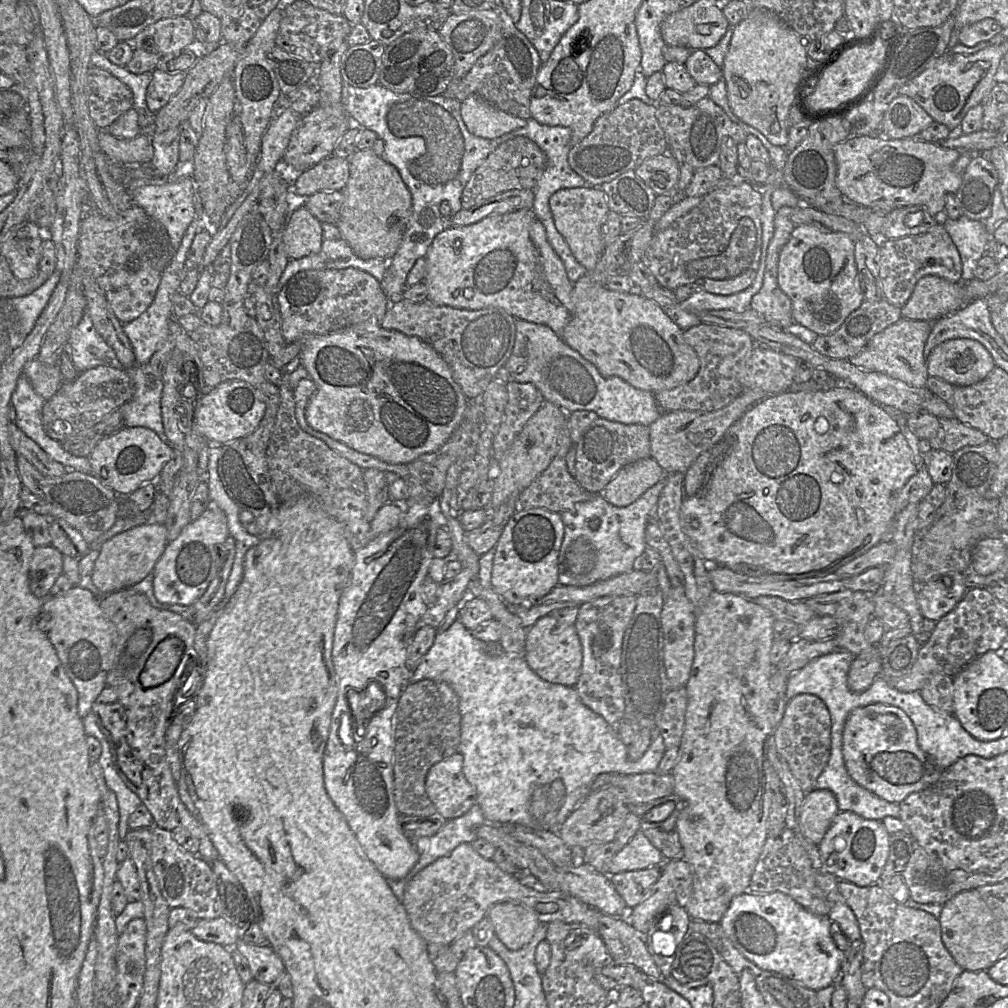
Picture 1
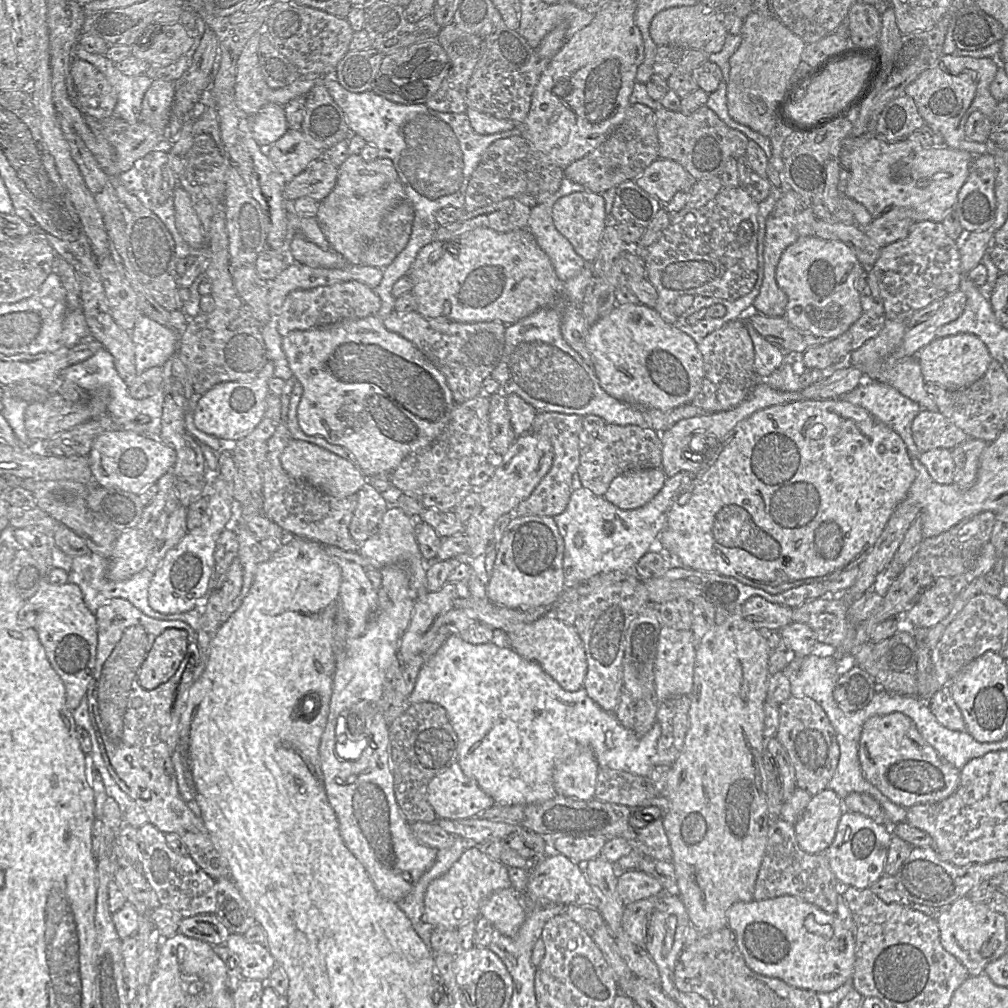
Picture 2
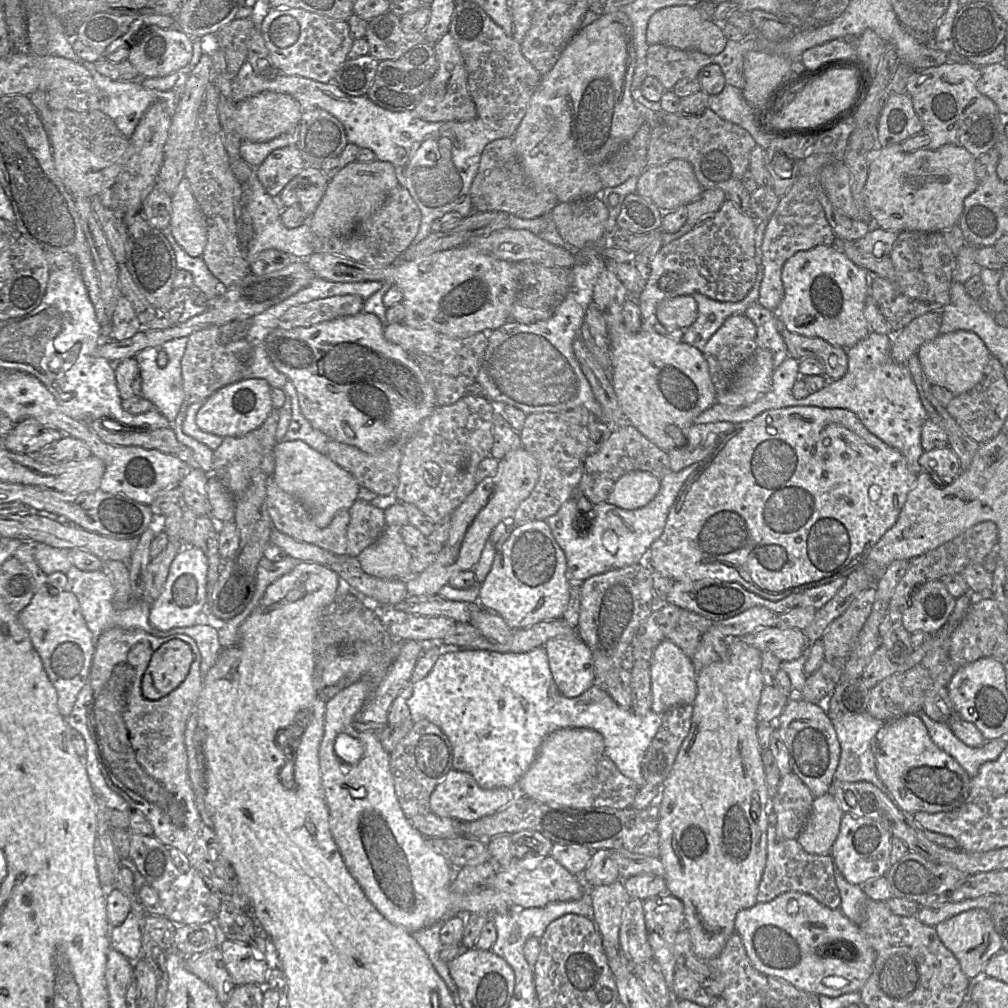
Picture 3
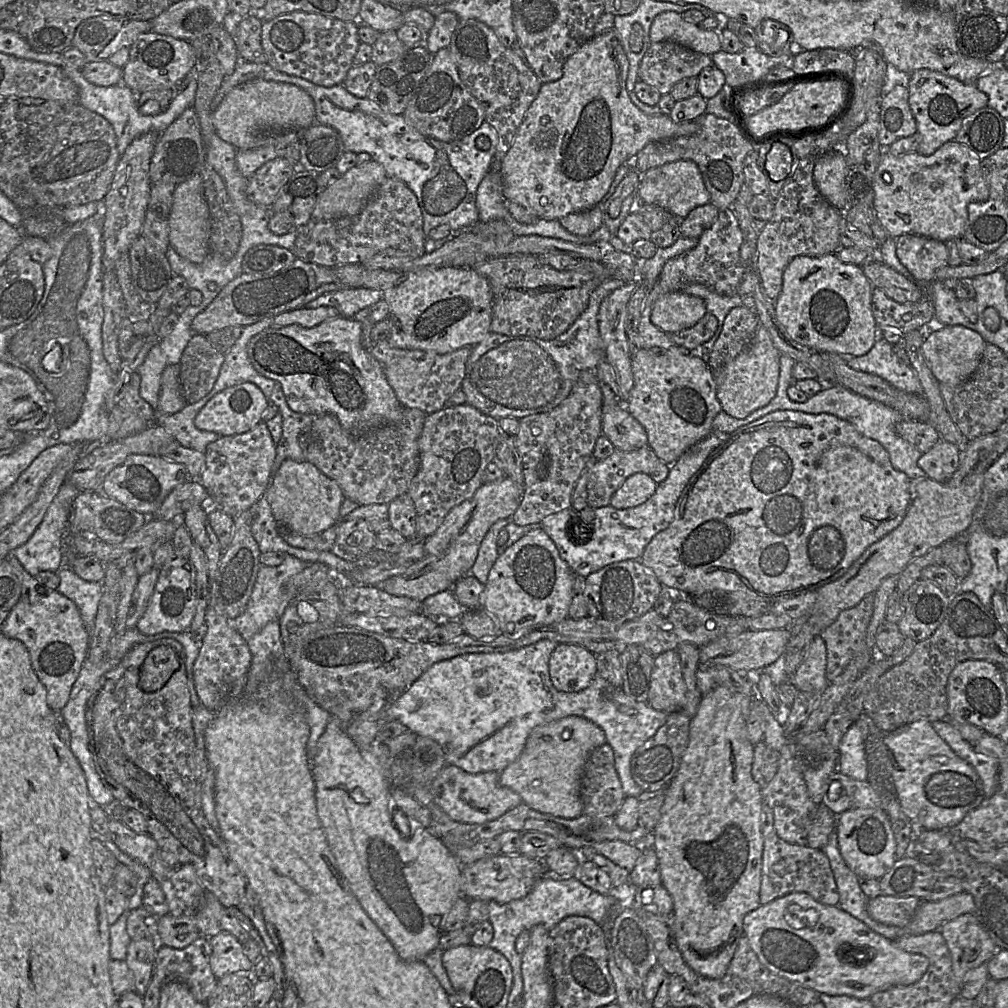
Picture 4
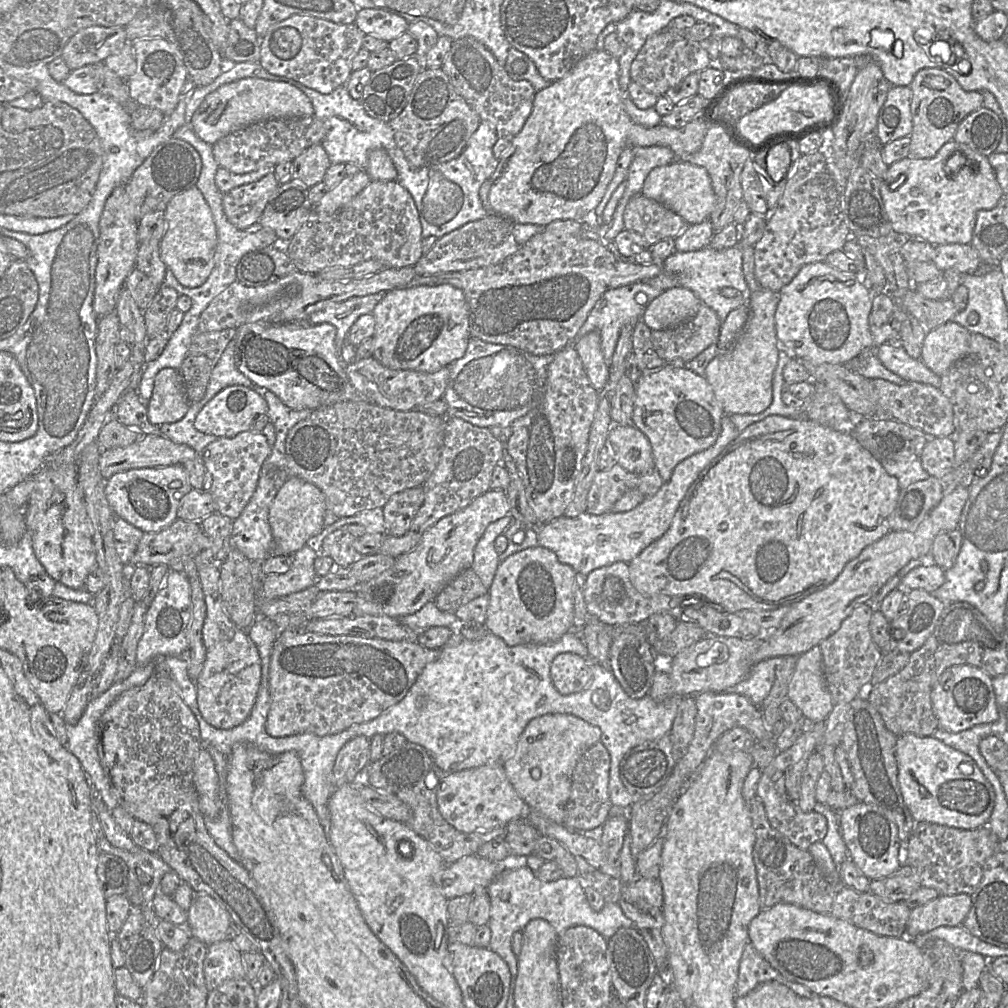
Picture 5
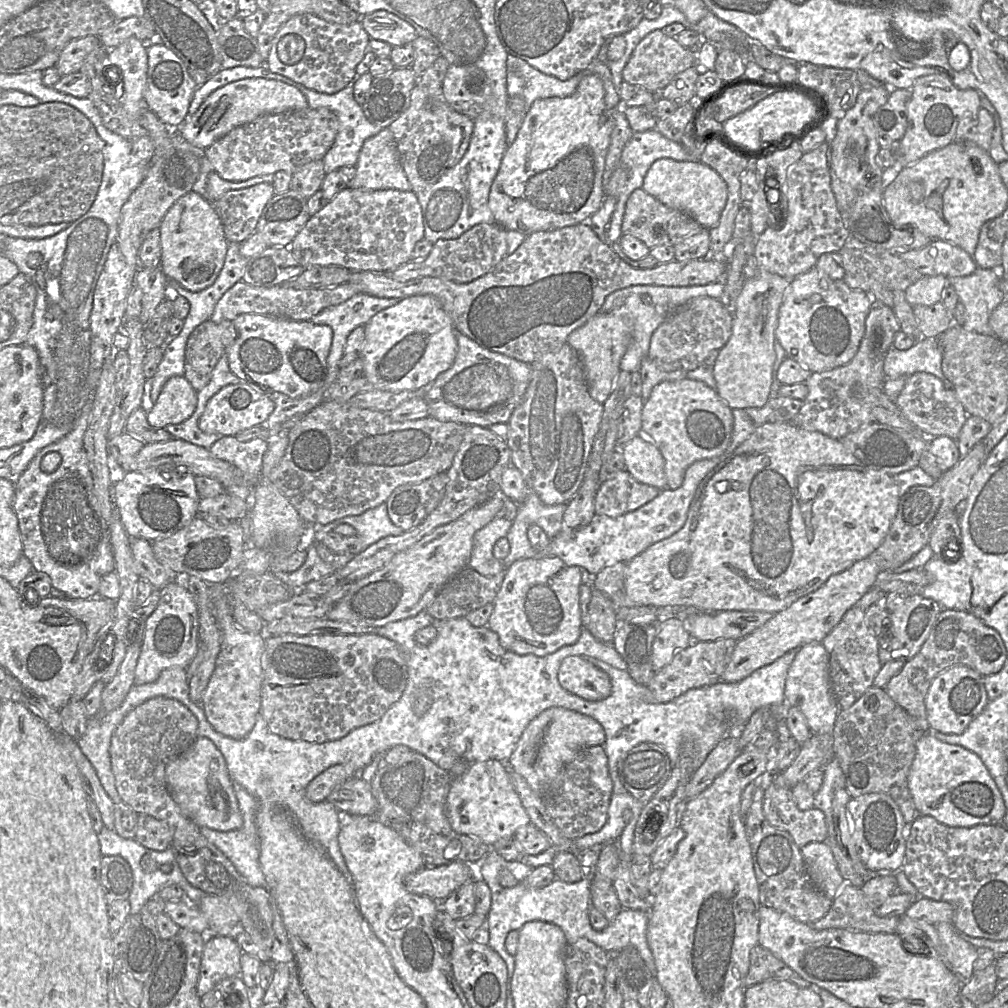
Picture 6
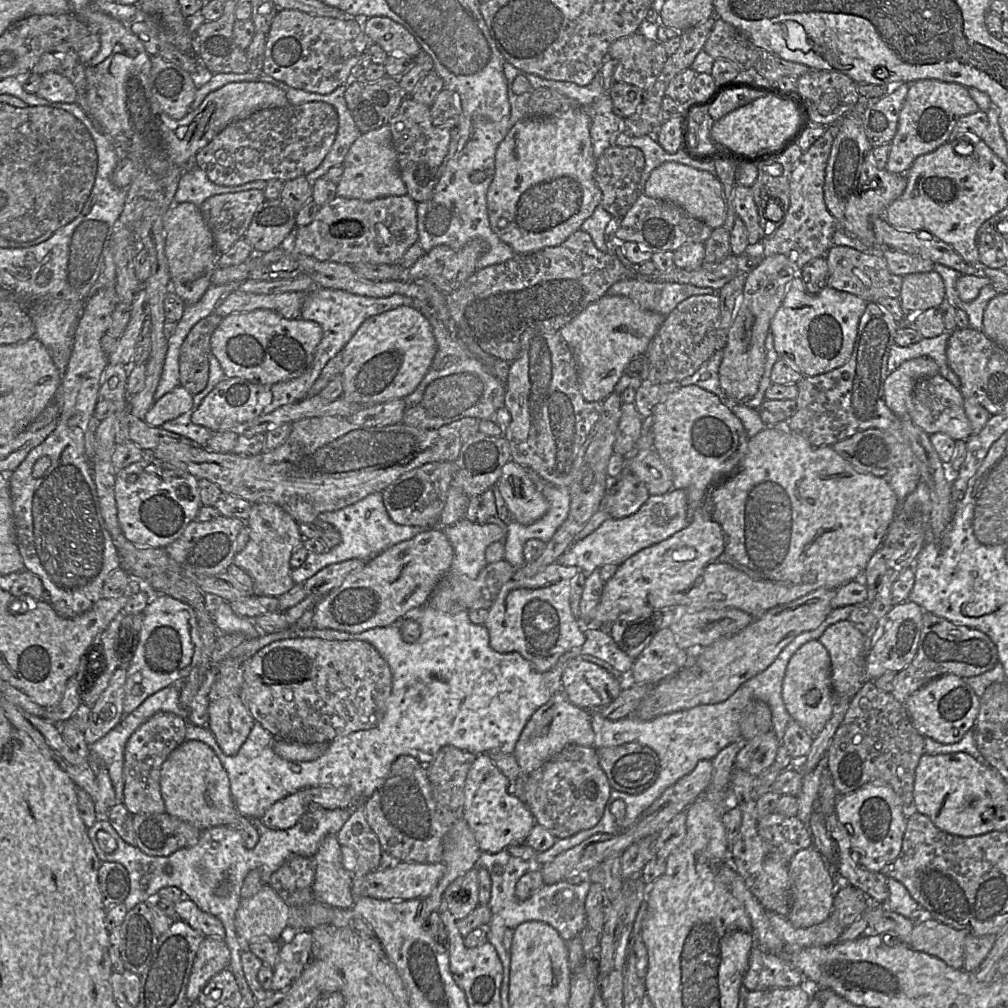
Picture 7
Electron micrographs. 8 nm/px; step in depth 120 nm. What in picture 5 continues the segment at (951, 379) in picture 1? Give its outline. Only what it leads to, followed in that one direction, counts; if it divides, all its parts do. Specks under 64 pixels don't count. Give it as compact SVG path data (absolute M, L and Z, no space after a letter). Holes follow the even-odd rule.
M953 321L946 322L929 330L923 341L921 360L938 376L966 355L971 333Z

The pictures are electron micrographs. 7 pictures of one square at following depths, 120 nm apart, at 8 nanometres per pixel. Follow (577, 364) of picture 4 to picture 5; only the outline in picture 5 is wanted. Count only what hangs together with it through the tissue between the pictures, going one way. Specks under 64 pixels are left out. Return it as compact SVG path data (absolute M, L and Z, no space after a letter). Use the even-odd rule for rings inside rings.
M636 282L606 291L597 301L584 324L580 328L577 338L581 338L592 331L598 331L601 336L601 350L604 359L606 363L610 365L621 329L625 325L635 327L636 324L643 319L647 304L664 291L665 290L652 287L648 284L648 282ZM470 337L465 354L451 363L450 376L443 399L447 404L446 417L456 417L475 426L492 428L511 426L520 417L537 407L545 397L548 383L548 367L555 355L533 355L512 346L488 343Z

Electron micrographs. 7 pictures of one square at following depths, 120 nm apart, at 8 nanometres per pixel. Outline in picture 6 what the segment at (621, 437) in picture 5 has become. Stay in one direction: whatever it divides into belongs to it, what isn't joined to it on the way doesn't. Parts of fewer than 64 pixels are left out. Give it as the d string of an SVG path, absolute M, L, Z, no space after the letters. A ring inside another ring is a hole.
M640 435L620 448L625 460L625 470L638 482L658 490L666 488L664 459L658 448Z

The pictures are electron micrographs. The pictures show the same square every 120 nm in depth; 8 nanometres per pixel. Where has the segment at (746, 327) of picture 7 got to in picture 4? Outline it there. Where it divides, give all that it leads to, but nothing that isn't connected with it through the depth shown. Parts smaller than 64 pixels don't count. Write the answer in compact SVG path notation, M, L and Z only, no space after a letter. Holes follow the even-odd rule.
M760 324L749 346L722 370L714 372L716 396L722 410L734 418L743 419L766 406L776 395L779 371L780 352L767 329Z

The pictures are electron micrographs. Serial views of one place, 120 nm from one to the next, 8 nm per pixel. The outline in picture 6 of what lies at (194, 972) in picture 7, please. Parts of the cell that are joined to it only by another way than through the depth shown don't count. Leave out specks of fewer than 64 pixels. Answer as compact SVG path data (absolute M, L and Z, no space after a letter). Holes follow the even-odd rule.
M207 935L196 986L197 995L202 998L225 978L241 977L242 953L234 938Z

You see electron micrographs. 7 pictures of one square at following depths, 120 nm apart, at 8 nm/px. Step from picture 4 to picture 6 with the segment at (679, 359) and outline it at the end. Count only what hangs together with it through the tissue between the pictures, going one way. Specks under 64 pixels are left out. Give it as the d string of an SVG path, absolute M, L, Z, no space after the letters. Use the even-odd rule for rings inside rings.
M686 376L679 380L663 381L651 391L642 408L642 428L664 459L666 488L681 486L686 469L703 459L723 457L730 445L733 431L732 409L716 390Z

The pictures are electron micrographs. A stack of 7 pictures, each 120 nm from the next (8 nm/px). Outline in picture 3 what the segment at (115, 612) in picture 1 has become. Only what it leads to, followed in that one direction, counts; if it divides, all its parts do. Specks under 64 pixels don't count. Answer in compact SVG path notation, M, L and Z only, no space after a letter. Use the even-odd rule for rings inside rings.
M111 627L95 641L95 651L89 675L93 698L89 703L90 732L97 745L99 761L107 785L122 796L130 809L140 811L150 822L153 835L165 846L173 846L185 854L207 886L219 897L250 914L251 902L242 891L236 872L223 854L213 828L207 826L195 802L194 790L188 774L185 746L185 727L189 714L196 704L202 688L201 655L192 655L185 679L171 692L159 699L149 699L142 694L141 678L151 655L166 637L157 637L141 629L127 630Z

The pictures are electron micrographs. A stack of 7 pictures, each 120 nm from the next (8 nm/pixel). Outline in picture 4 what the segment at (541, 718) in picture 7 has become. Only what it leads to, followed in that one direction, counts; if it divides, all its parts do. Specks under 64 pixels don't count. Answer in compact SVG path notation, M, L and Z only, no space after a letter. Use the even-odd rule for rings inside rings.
M567 716L559 720L538 725L527 737L520 756L499 774L499 782L518 795L532 809L557 817L572 819L583 814L580 784L586 760L591 751L606 743L604 731L582 716Z

